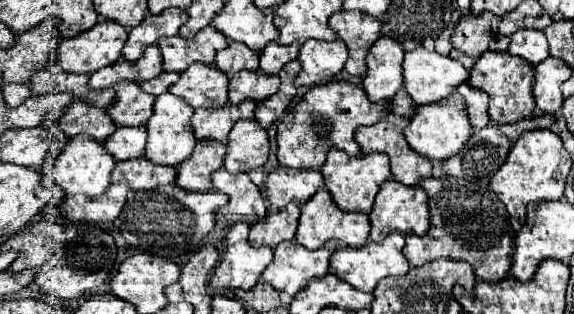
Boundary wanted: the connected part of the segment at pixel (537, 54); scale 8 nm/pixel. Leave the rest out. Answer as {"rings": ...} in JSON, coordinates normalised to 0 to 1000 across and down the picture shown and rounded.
{"rings":[[[909,92],[892,111],[892,137],[885,150],[889,175],[902,175],[916,188],[923,207],[937,207],[955,182],[955,143],[944,99]]]}

